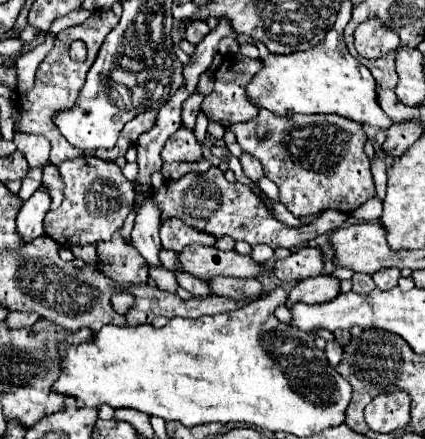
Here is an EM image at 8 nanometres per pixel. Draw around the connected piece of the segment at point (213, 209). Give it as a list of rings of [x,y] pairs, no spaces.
[[[211,166],[205,174],[191,172],[175,182],[171,182],[171,180],[165,182],[159,190],[153,192],[153,198],[157,200],[163,216],[177,216],[185,224],[189,224],[197,230],[209,232],[215,238],[231,236],[233,240],[243,240],[243,242],[249,242],[251,246],[267,244],[271,248],[277,248],[277,246],[293,248],[293,246],[299,246],[299,244],[319,236],[319,234],[339,228],[349,218],[343,212],[329,210],[329,212],[323,212],[321,216],[317,216],[317,220],[305,222],[299,228],[289,228],[285,224],[281,224],[279,220],[275,220],[273,214],[267,210],[267,206],[247,186],[243,186],[239,182],[235,182],[235,184],[227,182],[223,172],[215,166]]]

